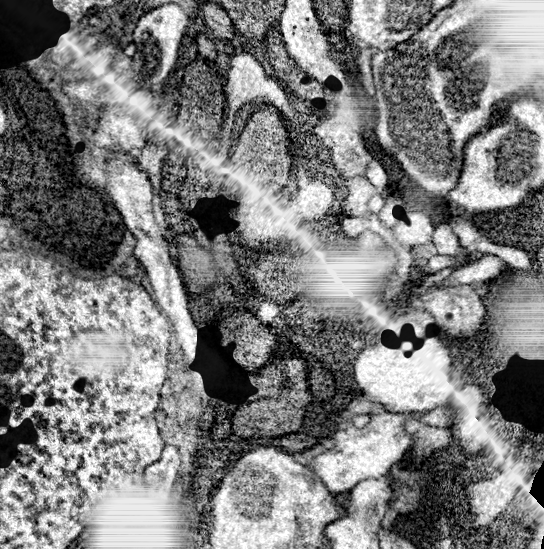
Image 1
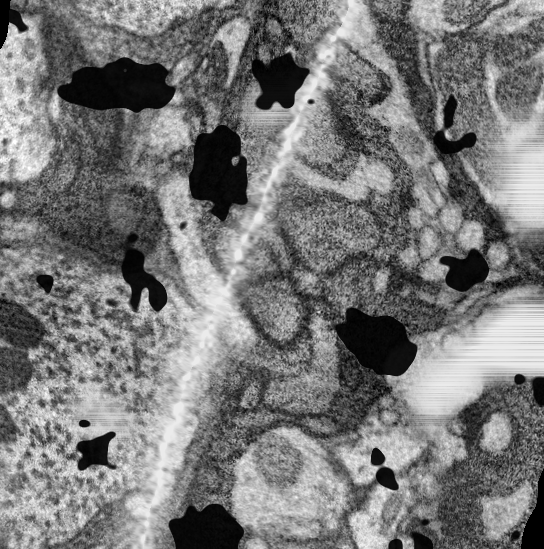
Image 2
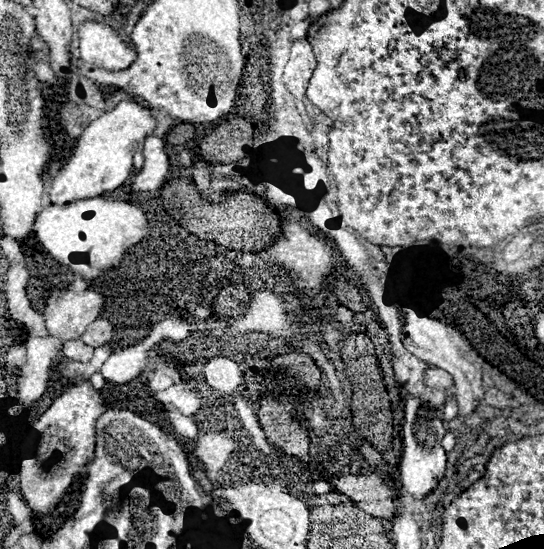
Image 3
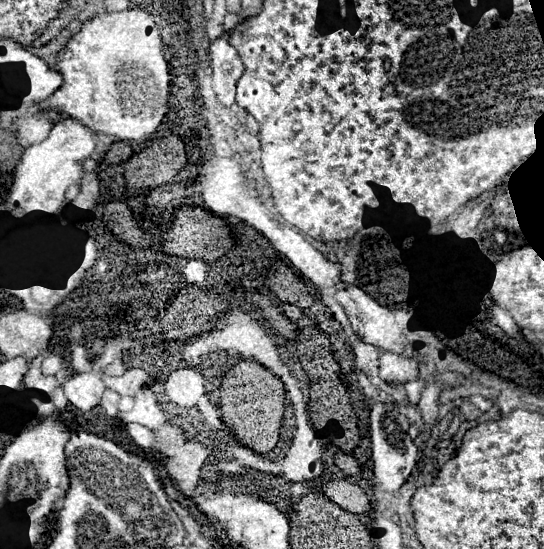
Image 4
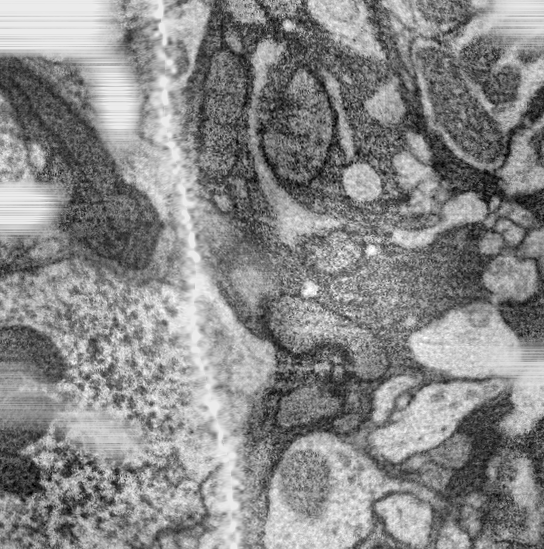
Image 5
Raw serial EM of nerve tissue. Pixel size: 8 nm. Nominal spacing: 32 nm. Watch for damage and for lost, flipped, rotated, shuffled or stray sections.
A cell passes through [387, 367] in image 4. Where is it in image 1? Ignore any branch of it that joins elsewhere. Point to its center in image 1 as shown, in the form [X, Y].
[127, 129]

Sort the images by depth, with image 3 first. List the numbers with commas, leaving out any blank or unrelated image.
3, 5, 4, 1, 2

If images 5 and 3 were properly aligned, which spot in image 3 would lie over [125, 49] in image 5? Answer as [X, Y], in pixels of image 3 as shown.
[486, 455]

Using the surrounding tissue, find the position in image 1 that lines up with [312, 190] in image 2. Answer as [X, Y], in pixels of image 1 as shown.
[264, 231]

